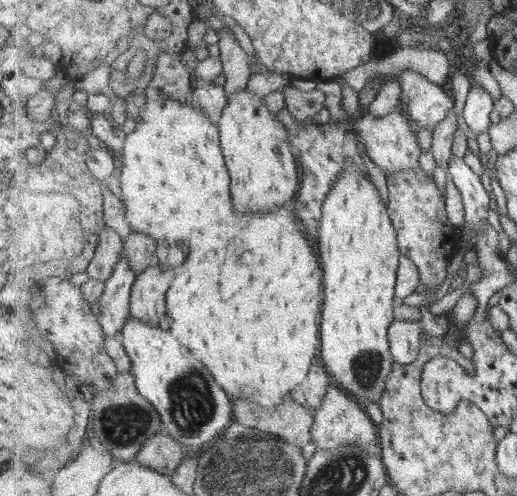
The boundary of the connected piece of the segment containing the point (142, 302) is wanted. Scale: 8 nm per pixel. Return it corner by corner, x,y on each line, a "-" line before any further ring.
153,264
136,276
130,299
130,313
157,328
164,326
163,317
168,315
166,297
175,273

